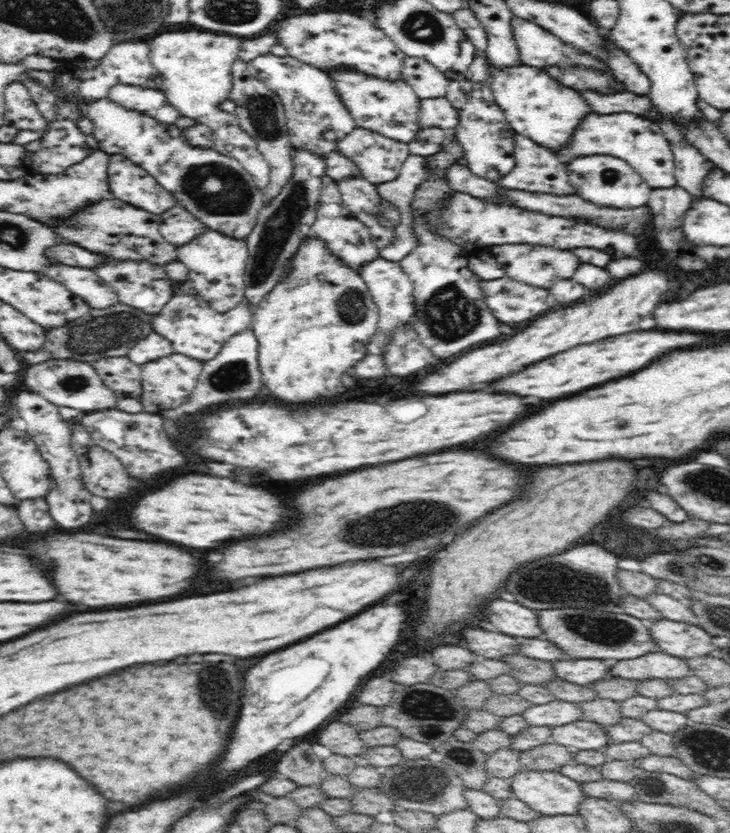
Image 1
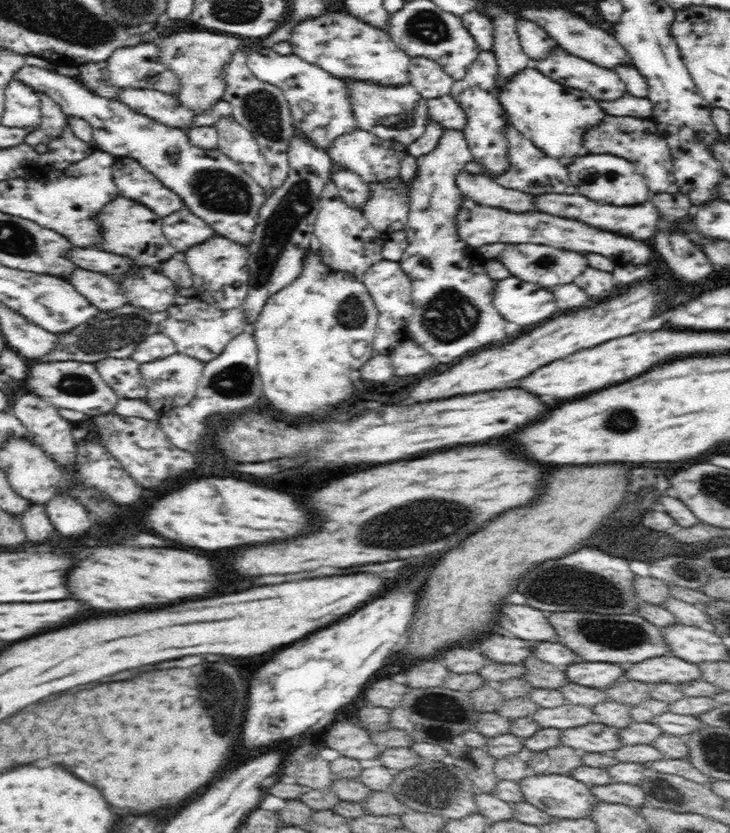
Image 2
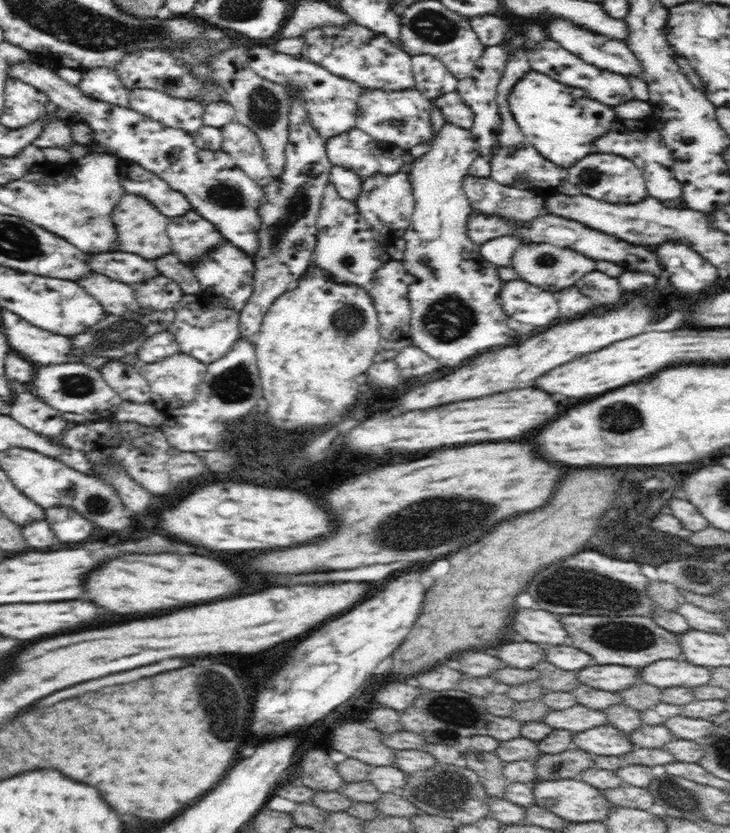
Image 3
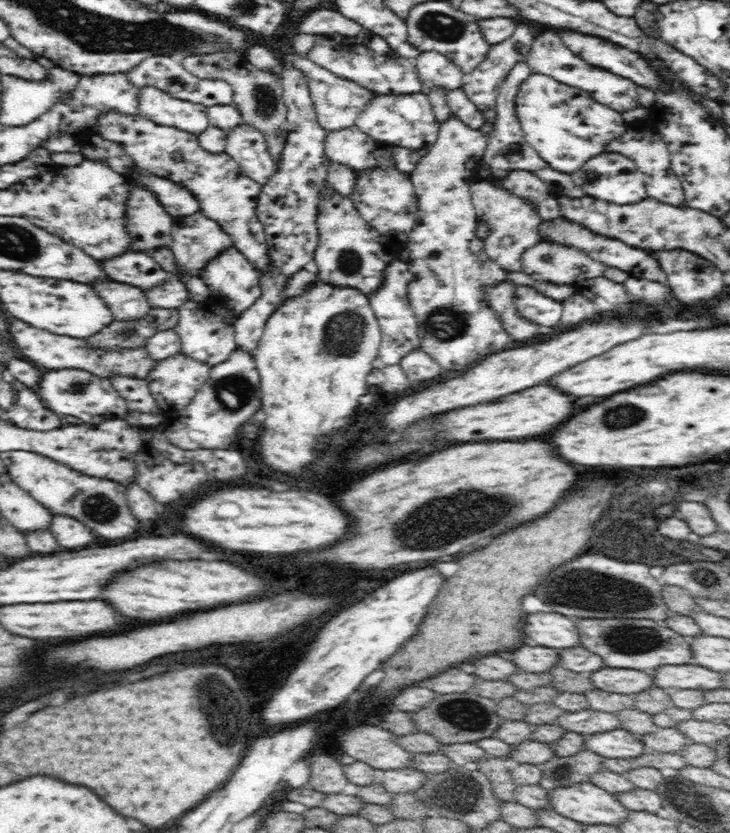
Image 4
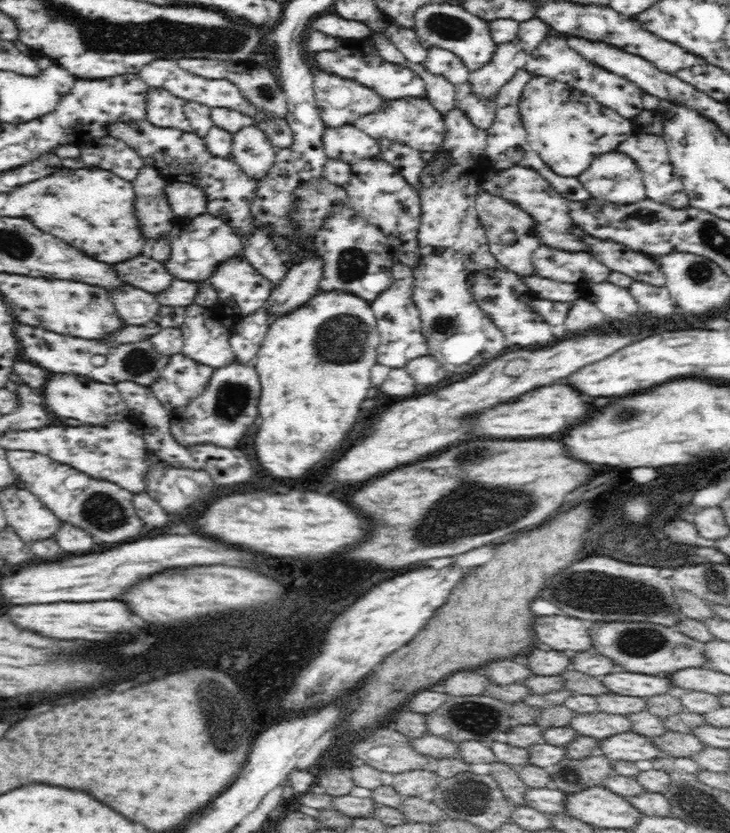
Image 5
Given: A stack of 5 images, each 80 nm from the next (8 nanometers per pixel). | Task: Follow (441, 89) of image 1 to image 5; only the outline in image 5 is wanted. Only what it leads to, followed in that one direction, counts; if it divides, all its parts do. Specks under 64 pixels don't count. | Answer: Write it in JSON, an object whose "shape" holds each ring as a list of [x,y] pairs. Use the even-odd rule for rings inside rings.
{"shape":[[[432,47],[427,49],[427,57],[423,67],[436,76],[443,76],[452,84],[462,84],[469,80],[471,73],[458,56],[449,50]]]}

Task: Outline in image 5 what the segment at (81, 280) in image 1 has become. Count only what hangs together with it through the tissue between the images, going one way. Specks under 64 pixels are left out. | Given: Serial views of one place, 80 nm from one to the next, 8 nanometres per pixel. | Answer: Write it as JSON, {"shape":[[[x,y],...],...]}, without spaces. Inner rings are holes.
{"shape":[[[128,284],[109,290],[110,300],[114,302],[115,311],[126,325],[143,325],[151,321],[161,304],[156,296]]]}

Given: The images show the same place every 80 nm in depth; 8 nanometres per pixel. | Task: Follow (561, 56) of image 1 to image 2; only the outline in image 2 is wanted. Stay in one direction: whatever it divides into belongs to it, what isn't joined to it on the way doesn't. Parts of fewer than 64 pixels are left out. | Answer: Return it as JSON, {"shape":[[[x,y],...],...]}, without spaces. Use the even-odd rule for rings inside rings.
{"shape":[[[517,19],[516,28],[521,47],[531,60],[542,60],[558,48],[558,44],[554,44],[550,35],[535,22]]]}

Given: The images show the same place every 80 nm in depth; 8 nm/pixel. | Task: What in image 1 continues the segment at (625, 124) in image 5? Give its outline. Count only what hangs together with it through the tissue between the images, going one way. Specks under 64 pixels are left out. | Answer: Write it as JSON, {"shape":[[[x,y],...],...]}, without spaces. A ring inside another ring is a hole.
{"shape":[[[524,64],[503,69],[490,65],[487,71],[495,103],[504,111],[510,126],[517,134],[532,138],[540,146],[558,150],[568,144],[574,128],[590,112],[579,91],[558,82],[543,69]]]}

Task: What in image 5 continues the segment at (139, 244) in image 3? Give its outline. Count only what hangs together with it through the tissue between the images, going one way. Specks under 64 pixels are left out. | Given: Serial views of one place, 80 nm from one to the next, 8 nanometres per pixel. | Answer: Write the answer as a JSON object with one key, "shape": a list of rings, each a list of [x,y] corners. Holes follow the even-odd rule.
{"shape":[[[155,167],[142,168],[132,183],[136,194],[133,204],[135,216],[141,235],[145,238],[168,238],[172,222],[176,222],[174,218],[177,217],[166,196],[166,186],[170,183],[170,179],[162,177]]]}

